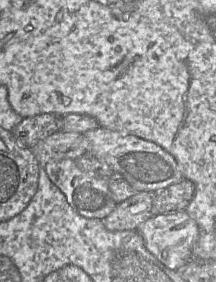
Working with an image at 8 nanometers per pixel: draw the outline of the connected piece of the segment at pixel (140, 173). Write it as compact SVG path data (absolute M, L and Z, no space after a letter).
M101 126L88 130L83 135L89 142L88 152L106 163L114 174L122 176L137 192L156 192L183 179L174 156L155 142Z

